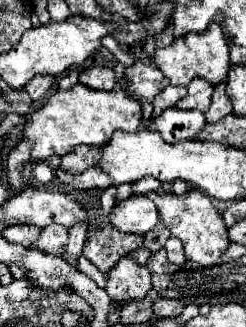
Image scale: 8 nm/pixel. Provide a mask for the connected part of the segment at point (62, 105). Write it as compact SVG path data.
M75 84L71 90L57 90L49 104L43 106L29 118L29 122L23 128L23 138L33 142L31 158L35 162L45 162L53 154L65 156L75 146L81 144L107 144L115 130L125 132L137 132L137 126L141 124L141 104L125 94L125 90L93 90L83 84Z

